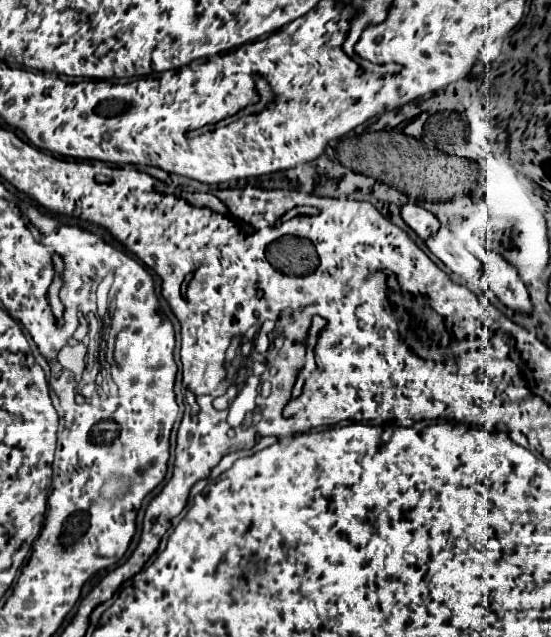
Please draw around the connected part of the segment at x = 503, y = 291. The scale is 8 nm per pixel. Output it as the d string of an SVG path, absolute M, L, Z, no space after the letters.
M493 255L491 261L483 267L481 281L509 309L515 309L523 315L531 313L533 307L531 307L531 299L529 299L525 283L521 281L517 269L509 261L505 261L501 255Z

